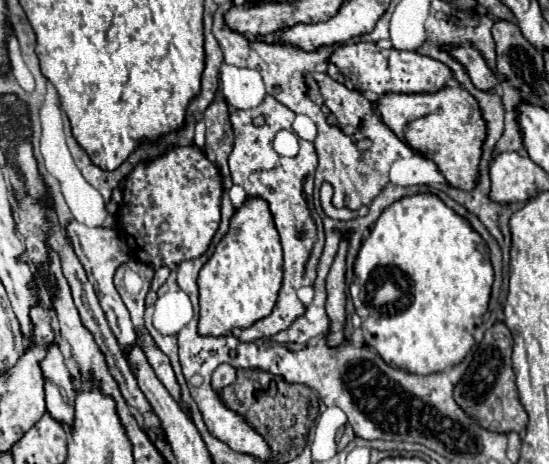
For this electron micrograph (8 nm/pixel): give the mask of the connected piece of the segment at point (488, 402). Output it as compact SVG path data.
M498 322L488 330L488 334L484 334L480 350L476 352L476 358L472 358L474 366L468 366L468 370L454 388L454 400L456 404L460 404L464 414L476 420L478 426L500 434L522 432L528 424L528 414L524 412L518 400L510 354L512 354L512 334L502 322Z

